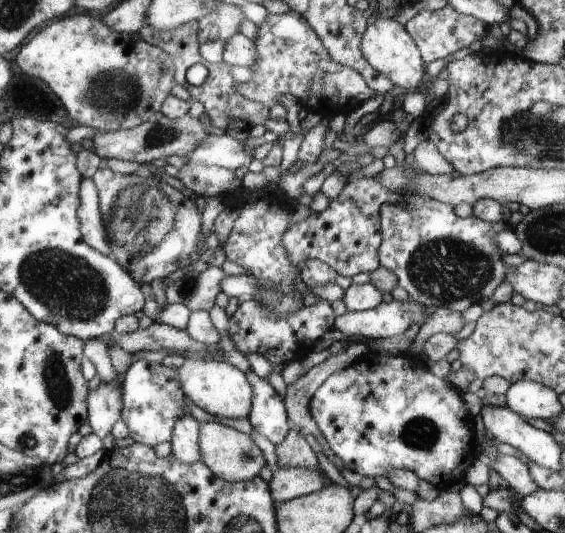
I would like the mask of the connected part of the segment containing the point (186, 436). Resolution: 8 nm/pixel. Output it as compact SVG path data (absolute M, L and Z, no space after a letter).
M184 414L176 424L174 429L174 437L171 439L172 453L174 458L182 460L182 462L199 462L199 432L200 422L196 418Z

